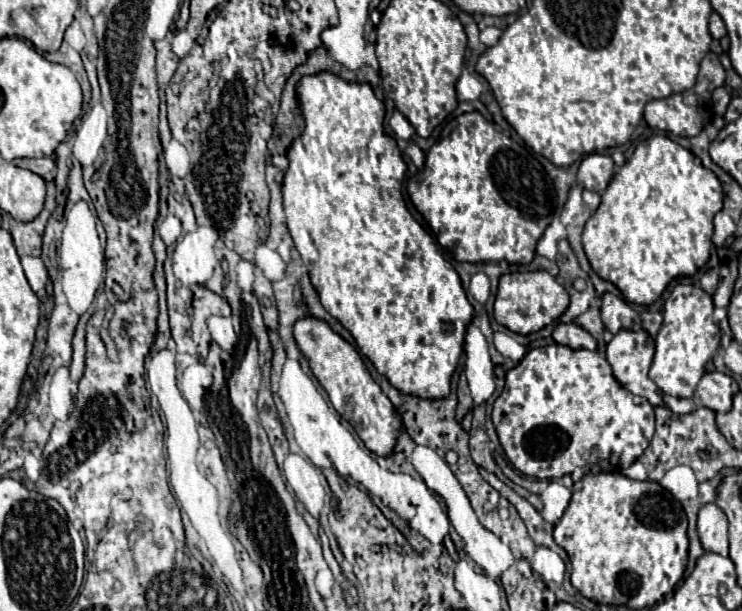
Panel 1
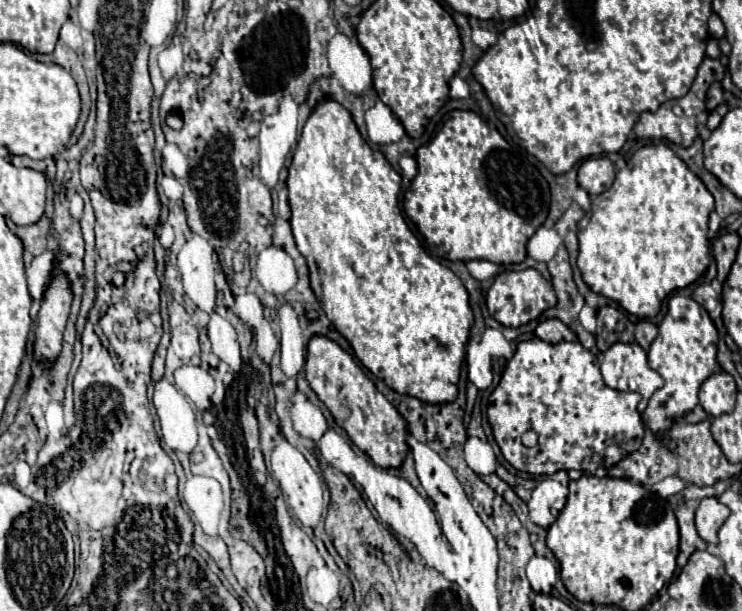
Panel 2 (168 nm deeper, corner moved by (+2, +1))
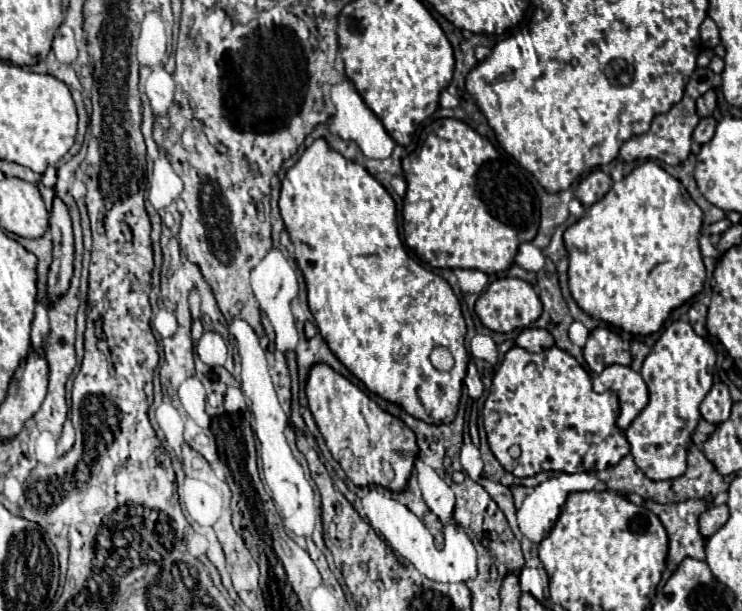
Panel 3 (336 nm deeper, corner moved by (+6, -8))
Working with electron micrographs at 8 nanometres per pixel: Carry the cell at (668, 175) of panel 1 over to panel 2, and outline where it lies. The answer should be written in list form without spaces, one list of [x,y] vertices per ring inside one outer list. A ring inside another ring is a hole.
[[[650,143],[642,149],[638,149],[632,159],[626,163],[624,169],[620,169],[616,173],[616,179],[612,183],[610,189],[606,189],[604,193],[600,193],[594,201],[592,201],[592,209],[580,219],[578,225],[578,241],[580,241],[580,255],[578,255],[578,267],[582,271],[584,281],[590,285],[592,291],[606,295],[608,299],[614,299],[620,303],[620,307],[624,307],[630,315],[638,315],[638,317],[654,317],[660,311],[660,303],[662,299],[672,293],[674,289],[682,289],[690,283],[694,283],[708,267],[710,263],[710,239],[708,239],[708,215],[714,211],[714,197],[712,193],[706,189],[706,185],[700,181],[700,177],[696,177],[696,173],[692,173],[688,169],[688,165],[684,165],[684,161],[666,145],[666,143]]]

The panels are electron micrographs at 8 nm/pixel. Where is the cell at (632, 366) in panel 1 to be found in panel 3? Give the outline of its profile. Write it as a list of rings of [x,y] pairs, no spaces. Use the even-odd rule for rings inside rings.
[[[608,366],[602,374],[592,376],[594,392],[614,392],[618,396],[618,418],[616,426],[620,430],[626,430],[630,422],[644,410],[648,404],[648,388],[638,372],[634,372],[630,366]]]

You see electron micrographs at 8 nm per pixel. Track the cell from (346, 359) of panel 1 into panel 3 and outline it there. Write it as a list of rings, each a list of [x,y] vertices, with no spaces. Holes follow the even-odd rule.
[[[314,366],[306,382],[308,406],[316,426],[326,440],[332,458],[342,466],[354,486],[382,486],[390,492],[404,492],[418,458],[414,432],[400,418],[384,412],[356,384],[336,374],[330,366]],[[394,480],[394,486],[388,486]]]

